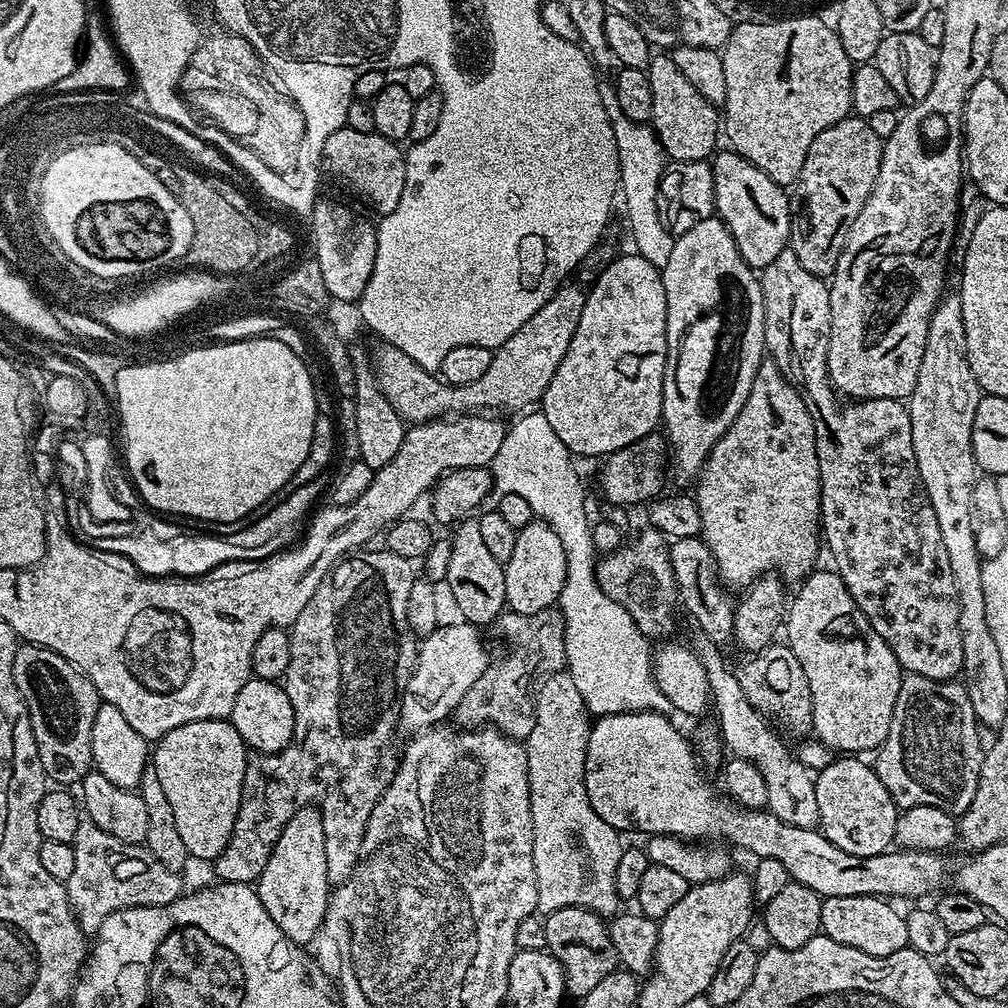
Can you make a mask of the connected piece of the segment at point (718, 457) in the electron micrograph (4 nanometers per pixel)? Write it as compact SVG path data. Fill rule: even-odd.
M772 359L761 360L758 374L750 386L750 394L746 398L742 410L738 410L738 418L734 418L730 430L726 430L726 434L722 434L722 438L708 455L708 460L704 463L704 468L700 471L694 487L696 487L694 499L698 506L698 514L702 518L700 536L714 554L716 570L720 573L721 581L729 589L746 590L755 580L769 574L779 574L788 582L791 580L800 582L817 567L816 555L822 552L822 525L820 523L820 471L818 470L818 454L816 453L816 431L814 430L814 422L806 410L806 402L802 402L798 390L794 390L794 386L790 386L790 382L784 377L782 370L778 370L778 366Z

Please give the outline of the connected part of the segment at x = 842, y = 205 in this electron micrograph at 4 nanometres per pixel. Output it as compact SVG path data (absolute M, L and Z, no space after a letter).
M850 114L845 120L834 122L814 142L810 142L810 150L806 150L806 162L802 162L802 170L798 174L794 191L800 201L794 204L794 219L790 237L790 251L796 255L798 262L810 270L810 274L821 278L831 277L838 266L838 258L846 246L846 235L854 218L858 218L858 210L866 206L866 198L870 198L870 190L874 190L874 182L878 178L878 170L882 162L884 145L870 130L867 119Z

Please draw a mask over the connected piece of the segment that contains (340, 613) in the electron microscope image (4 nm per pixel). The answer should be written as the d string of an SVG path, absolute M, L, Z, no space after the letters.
M360 550L355 554L343 557L340 563L329 572L328 576L322 578L318 590L314 590L313 596L310 597L310 602L306 602L302 614L298 614L298 618L292 624L290 629L290 639L292 642L290 666L286 666L286 674L282 683L286 694L290 698L290 706L294 706L293 739L281 752L258 752L249 755L244 789L240 799L240 809L238 810L238 818L234 822L232 837L226 846L226 850L222 850L222 854L217 856L214 861L214 867L216 867L215 879L217 881L226 884L252 884L256 881L262 874L262 870L272 853L274 842L278 842L278 837L282 834L286 822L290 822L290 818L294 818L294 814L299 808L306 808L312 805L319 808L322 814L322 826L326 834L326 858L331 864L328 870L329 885L335 886L348 881L354 866L360 861L362 842L366 834L366 826L370 822L370 814L374 810L374 806L382 798L384 791L388 788L388 784L398 767L397 753L391 752L392 739L395 738L396 732L398 733L400 701L404 695L404 688L407 686L408 679L411 678L411 674L415 670L418 649L418 637L412 631L412 627L408 625L408 619L406 618L406 602L410 602L410 586L414 579L414 573L412 573L412 568L414 568L413 561L402 558L398 554L387 550L381 550L381 552L368 551Z

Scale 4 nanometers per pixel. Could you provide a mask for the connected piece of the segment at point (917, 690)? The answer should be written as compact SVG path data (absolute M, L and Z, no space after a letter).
M905 675L900 681L898 702L894 702L890 734L874 756L878 778L890 790L897 809L934 806L943 812L963 814L974 802L974 790L978 790L980 781L986 751L980 732L963 683Z

